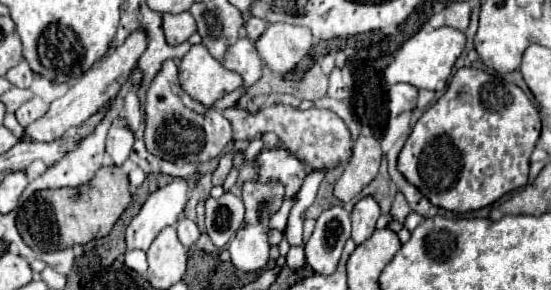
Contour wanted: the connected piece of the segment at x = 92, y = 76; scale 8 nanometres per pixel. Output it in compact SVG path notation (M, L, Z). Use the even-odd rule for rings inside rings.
M142 32L130 34L122 46L110 50L110 54L106 58L102 58L96 66L92 66L80 80L76 80L76 84L62 98L54 100L50 104L50 110L42 118L28 124L24 128L22 140L26 140L26 142L54 142L54 140L66 136L72 128L86 122L94 112L98 112L120 90L122 82L128 80L132 68L136 66L138 58L142 56L144 50L146 50L146 34L142 34Z

